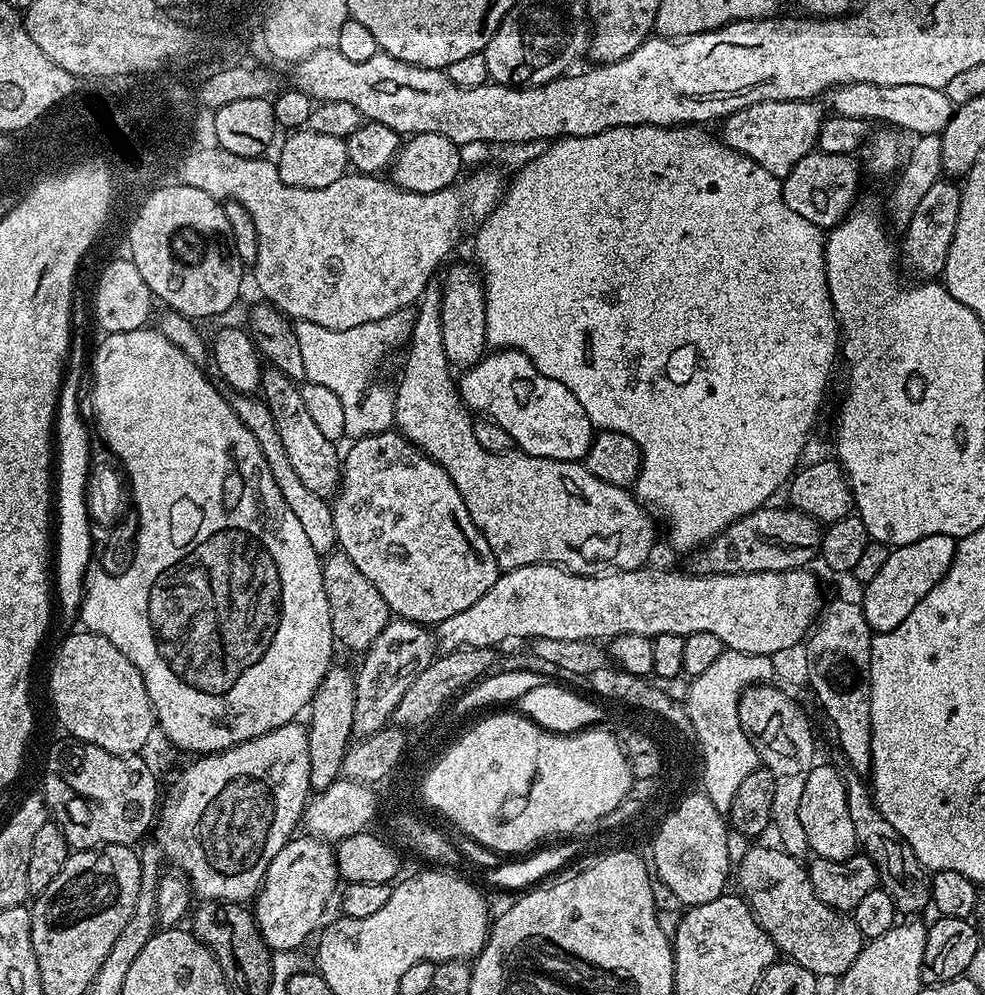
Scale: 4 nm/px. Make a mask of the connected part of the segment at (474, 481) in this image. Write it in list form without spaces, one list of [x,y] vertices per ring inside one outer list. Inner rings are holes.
[[[434,278],[430,282],[426,282],[426,290],[422,290],[419,301],[414,308],[412,335],[406,344],[408,357],[404,360],[404,373],[401,374],[396,388],[394,387],[394,395],[392,397],[394,414],[396,415],[394,424],[400,435],[405,436],[414,447],[421,448],[429,458],[442,465],[446,470],[446,474],[450,474],[458,494],[462,494],[462,502],[466,502],[466,510],[470,514],[474,526],[478,526],[478,530],[484,535],[486,542],[490,542],[490,550],[494,554],[500,569],[521,568],[531,564],[555,564],[557,568],[565,568],[566,571],[576,572],[580,576],[599,576],[610,572],[629,572],[635,568],[645,567],[649,563],[648,555],[651,554],[652,547],[656,544],[657,521],[654,519],[653,513],[645,505],[641,504],[629,489],[610,486],[610,482],[602,482],[598,478],[594,478],[594,474],[590,474],[590,470],[586,470],[583,463],[574,460],[542,458],[541,456],[531,456],[528,452],[519,450],[494,454],[490,450],[485,450],[479,444],[478,438],[474,438],[474,430],[472,429],[473,417],[470,415],[469,409],[464,406],[464,399],[460,396],[460,390],[454,376],[452,380],[454,372],[446,358],[446,346],[442,346],[442,312],[440,303],[442,302],[443,293],[444,285],[439,279]]]

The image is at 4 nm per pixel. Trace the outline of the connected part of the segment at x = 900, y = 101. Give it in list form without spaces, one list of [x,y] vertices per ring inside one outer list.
[[[866,82],[840,84],[826,93],[827,107],[837,116],[886,122],[888,126],[912,132],[914,136],[940,135],[953,116],[956,106],[943,89],[930,86],[874,86]]]

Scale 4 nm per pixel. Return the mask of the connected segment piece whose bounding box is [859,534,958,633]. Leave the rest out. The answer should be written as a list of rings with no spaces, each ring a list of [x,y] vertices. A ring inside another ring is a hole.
[[[930,534],[930,538],[918,538],[918,542],[910,542],[901,548],[892,548],[882,565],[882,571],[863,585],[864,600],[859,601],[864,611],[866,622],[873,633],[894,630],[906,618],[910,618],[910,610],[918,606],[942,582],[942,578],[950,570],[952,559],[956,553],[957,537],[946,534]]]

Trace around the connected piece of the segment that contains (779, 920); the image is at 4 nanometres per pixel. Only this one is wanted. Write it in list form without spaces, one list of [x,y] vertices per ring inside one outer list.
[[[779,846],[752,848],[741,858],[740,888],[739,891],[748,901],[749,908],[756,915],[756,921],[762,926],[762,930],[766,930],[766,934],[775,942],[777,949],[792,963],[810,970],[817,978],[825,978],[824,976],[839,978],[864,949],[865,938],[851,915],[835,912],[830,906],[826,906],[826,902],[819,900],[812,893],[807,867],[797,857],[786,854]]]

